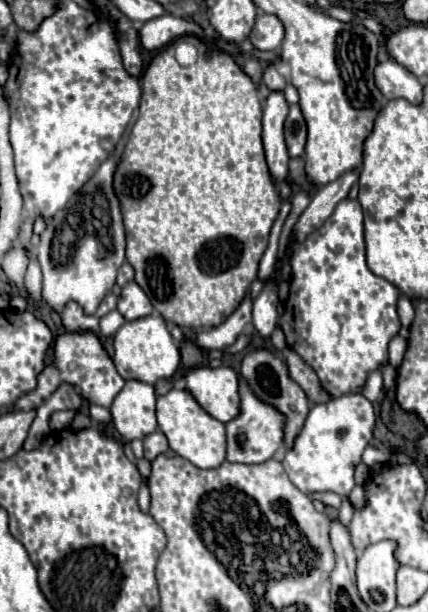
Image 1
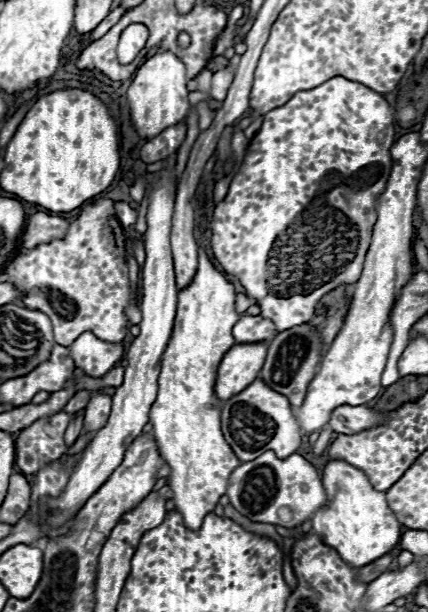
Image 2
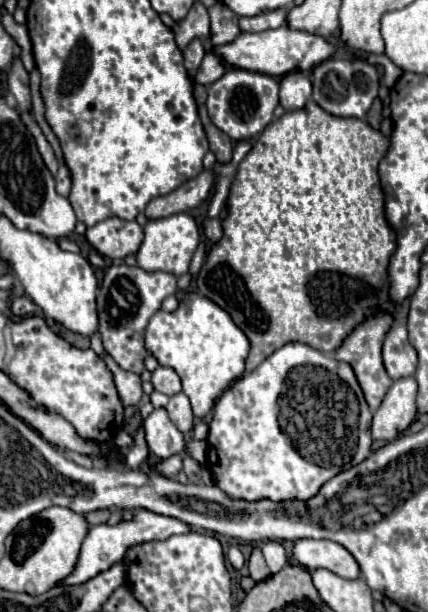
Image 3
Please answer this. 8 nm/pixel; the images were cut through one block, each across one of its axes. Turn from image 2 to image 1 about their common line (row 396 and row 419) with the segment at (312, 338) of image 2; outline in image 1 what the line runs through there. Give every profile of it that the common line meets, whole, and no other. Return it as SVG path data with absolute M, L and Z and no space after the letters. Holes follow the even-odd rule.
M258 348L258 350L252 350L244 356L242 366L240 366L240 374L248 380L250 388L254 390L254 394L258 394L260 400L266 400L268 404L274 404L288 418L286 428L284 428L284 432L286 432L284 442L286 442L286 446L290 446L294 442L294 436L302 430L302 424L308 416L310 406L308 406L308 400L306 400L306 394L302 392L302 388L298 388L298 384L290 378L286 362L274 350Z

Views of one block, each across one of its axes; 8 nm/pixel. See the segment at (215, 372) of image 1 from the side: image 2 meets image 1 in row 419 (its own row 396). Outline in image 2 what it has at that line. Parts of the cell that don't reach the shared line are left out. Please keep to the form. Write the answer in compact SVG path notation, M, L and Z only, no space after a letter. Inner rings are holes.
M234 344L224 354L214 384L220 408L256 380L266 358L266 348L268 344Z

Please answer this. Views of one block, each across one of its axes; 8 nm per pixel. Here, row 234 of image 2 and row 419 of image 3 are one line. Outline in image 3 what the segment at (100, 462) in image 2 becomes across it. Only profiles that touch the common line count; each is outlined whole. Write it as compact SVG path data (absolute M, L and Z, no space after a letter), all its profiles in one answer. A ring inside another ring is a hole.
M156 408L144 420L144 432L148 450L156 458L168 458L184 450L184 436L170 422L168 412L164 408Z

